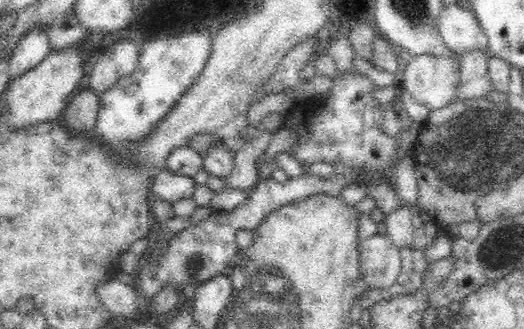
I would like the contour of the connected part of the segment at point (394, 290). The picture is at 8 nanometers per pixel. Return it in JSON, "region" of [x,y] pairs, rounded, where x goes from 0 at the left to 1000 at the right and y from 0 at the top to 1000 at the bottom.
{"region":[[[763,751],[763,787],[767,787],[767,818],[760,830],[760,848],[740,872],[740,878],[710,878],[698,872],[691,897],[679,909],[691,945],[706,945],[714,927],[725,915],[763,903],[763,897],[786,897],[802,878],[809,824],[813,824],[813,787],[809,787],[809,757],[786,757],[786,751]]]}

